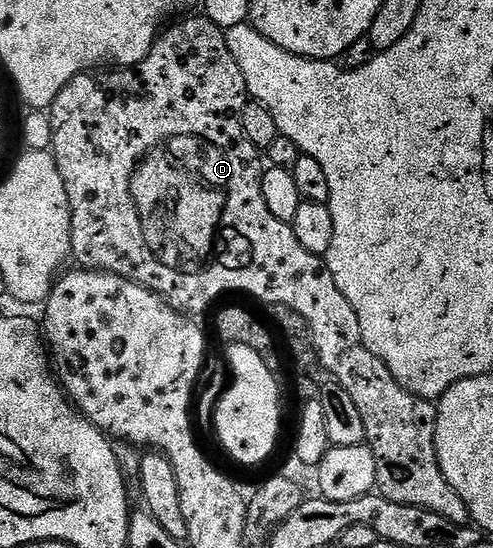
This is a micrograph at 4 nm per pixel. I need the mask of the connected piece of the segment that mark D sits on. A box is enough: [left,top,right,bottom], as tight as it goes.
[49,16,471,525]

